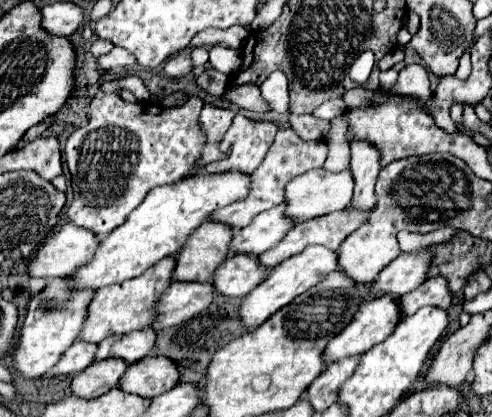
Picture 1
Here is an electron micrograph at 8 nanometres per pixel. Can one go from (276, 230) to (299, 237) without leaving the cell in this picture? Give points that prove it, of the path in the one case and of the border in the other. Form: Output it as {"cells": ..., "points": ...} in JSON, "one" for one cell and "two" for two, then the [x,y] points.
{"cells":"two","points":[[259,255],[282,242],[288,235],[288,232],[292,231],[295,223]]}

